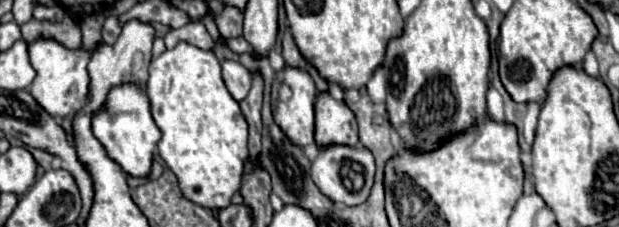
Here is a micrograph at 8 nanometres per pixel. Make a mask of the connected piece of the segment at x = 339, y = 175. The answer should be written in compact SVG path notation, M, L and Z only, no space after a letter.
M329 146L329 150L319 150L317 160L311 164L311 176L317 188L333 202L341 202L345 206L363 204L373 188L375 178L375 160L365 148L349 148L349 146Z

